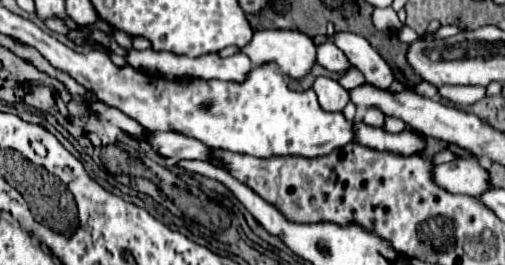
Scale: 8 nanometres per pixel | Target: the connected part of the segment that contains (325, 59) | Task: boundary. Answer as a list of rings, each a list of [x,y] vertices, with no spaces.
[[[328,23],[326,37],[324,44],[318,46],[318,64],[322,64],[326,70],[336,72],[336,74],[344,74],[348,70],[352,70],[350,60],[346,58],[346,54],[342,54],[342,50],[338,46],[334,46],[333,34],[335,32],[334,24]]]

